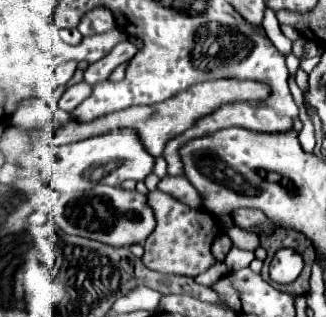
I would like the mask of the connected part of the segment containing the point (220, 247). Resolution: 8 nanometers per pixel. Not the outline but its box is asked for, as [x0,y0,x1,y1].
[211,233,232,261]

